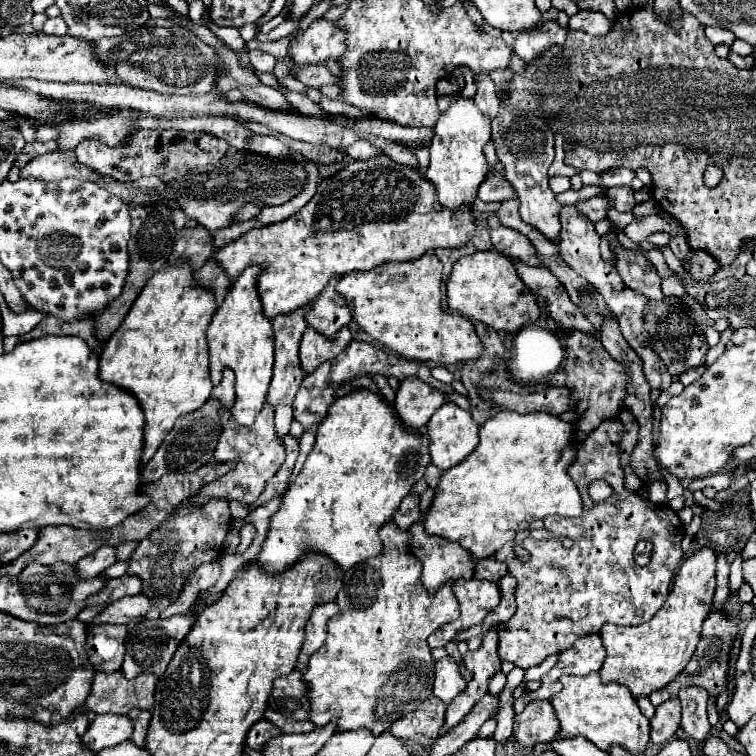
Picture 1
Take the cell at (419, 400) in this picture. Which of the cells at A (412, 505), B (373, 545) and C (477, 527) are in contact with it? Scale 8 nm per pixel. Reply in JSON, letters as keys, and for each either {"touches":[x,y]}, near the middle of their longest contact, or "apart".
{"A":"apart","B":{"touches":[400,421]},"C":"apart"}

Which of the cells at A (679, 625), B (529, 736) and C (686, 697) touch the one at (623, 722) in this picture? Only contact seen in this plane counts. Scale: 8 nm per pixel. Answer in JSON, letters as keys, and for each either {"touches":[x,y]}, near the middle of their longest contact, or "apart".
{"A":{"touches":[617,682]},"B":{"touches":[555,717]},"C":"apart"}

